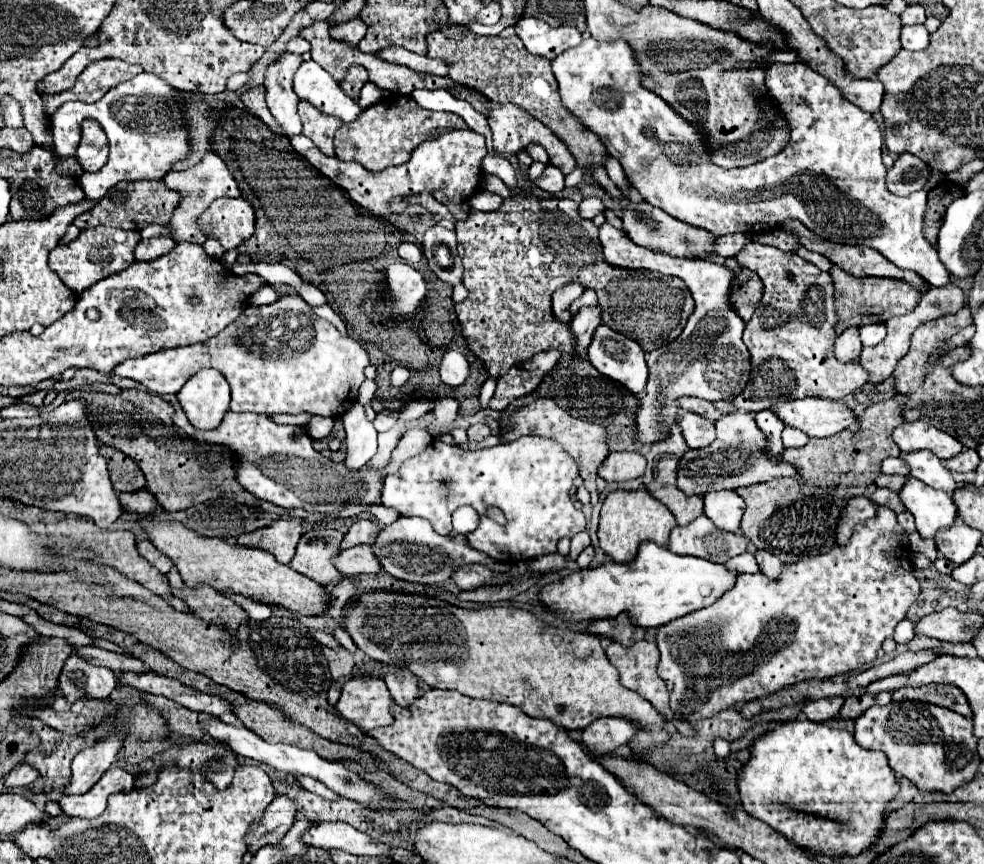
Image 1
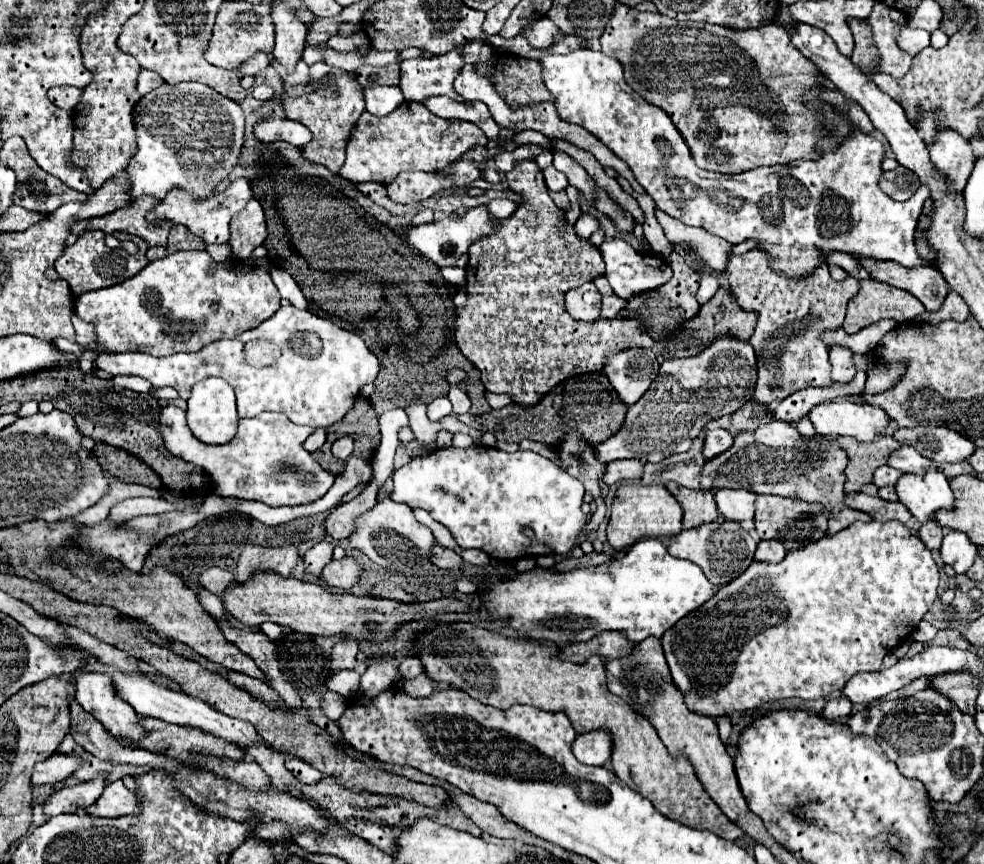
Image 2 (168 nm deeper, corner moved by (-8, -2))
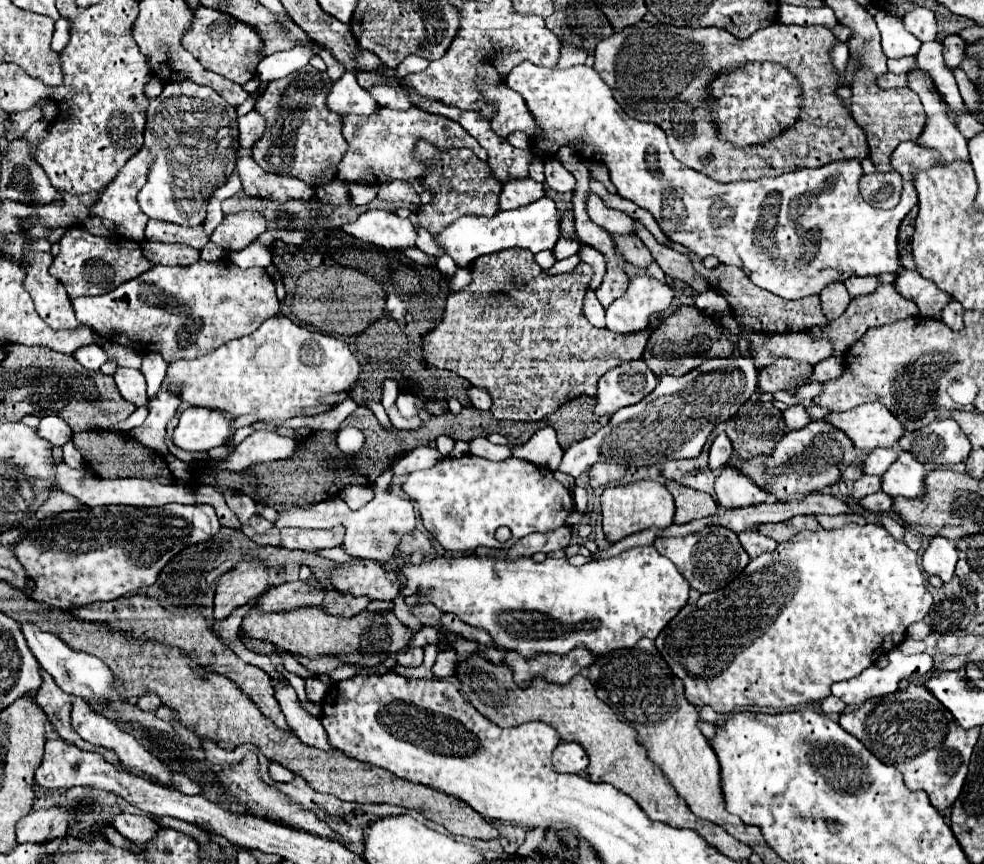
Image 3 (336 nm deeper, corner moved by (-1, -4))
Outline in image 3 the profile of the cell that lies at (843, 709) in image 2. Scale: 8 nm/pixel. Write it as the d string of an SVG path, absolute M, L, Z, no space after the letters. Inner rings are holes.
M829 695L823 703L821 703L821 709L823 709L823 713L843 713L845 711L845 703L841 703L841 699L837 699L837 697L833 697L833 695Z

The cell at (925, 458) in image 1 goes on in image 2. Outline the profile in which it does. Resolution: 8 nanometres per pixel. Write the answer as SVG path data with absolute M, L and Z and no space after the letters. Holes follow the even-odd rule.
M900 445L892 455L888 457L888 465L902 471L902 473L922 473L924 469L932 469L934 463L922 457L914 447Z

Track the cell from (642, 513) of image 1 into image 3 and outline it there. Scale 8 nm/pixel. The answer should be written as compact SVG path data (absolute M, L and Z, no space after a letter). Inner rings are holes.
M637 481L629 485L607 487L601 495L601 507L603 507L603 533L609 543L617 543L631 533L637 533L649 527L665 529L673 523L673 515L675 515L671 493L667 491L665 485L655 481Z

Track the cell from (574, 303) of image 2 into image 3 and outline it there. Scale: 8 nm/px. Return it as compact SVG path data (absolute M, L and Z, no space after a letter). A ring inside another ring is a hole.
M589 289L585 293L585 301L583 301L583 315L587 317L587 321L595 327L605 327L605 309L599 303L599 299L595 297L595 291Z

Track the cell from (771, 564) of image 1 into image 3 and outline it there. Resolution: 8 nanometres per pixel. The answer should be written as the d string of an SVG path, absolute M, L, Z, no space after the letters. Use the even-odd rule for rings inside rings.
M751 529L739 533L739 541L741 541L743 549L749 553L749 557L759 557L763 553L771 553L777 547L777 543L773 539L759 535L757 531L751 531Z

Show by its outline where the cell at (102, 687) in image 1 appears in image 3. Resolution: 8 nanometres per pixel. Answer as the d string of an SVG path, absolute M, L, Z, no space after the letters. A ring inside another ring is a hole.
M77 697L75 703L73 703L71 725L73 725L73 729L75 729L85 741L95 743L95 745L101 745L101 747L107 747L107 749L113 749L123 765L127 765L127 767L137 767L137 769L149 773L151 777L155 777L157 783L161 783L161 785L165 785L165 787L173 787L173 783L171 783L171 773L161 765L161 761L159 761L153 753L149 753L145 747L141 747L141 743L139 743L131 733L127 733L125 729L121 729L119 723L115 723L115 721L107 719L105 715L93 711L93 709L89 707L89 703L83 701L81 697Z

